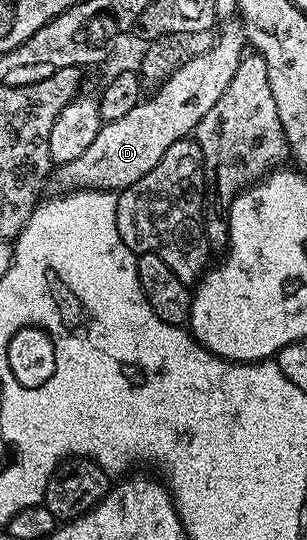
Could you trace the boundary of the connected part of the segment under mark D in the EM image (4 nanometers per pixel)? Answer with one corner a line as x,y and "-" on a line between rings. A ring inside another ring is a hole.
240,22
225,23
221,27
221,32
217,35
217,40
213,44
198,50
196,54
188,56
173,71
167,79
164,80
156,89
150,99
142,98
133,109
128,110
127,115
118,120
102,122
101,128
95,135
94,141
84,150
83,155
75,161
68,161
66,164
58,166
52,172
52,182
57,182
61,189
88,189
90,191
111,191
120,193
126,191
139,177
147,177
155,165
159,165
159,157
175,145
175,141
188,139
196,132
199,121
207,117
207,109
223,97
227,85
231,85
231,77
239,69
243,58
243,52
246,50
245,32
241,30

